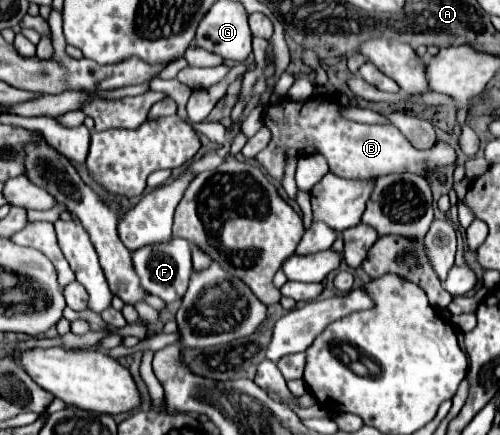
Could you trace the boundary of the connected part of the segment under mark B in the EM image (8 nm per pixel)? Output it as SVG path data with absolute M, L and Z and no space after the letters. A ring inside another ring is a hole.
M318 96L316 102L312 98L280 98L278 102L268 104L262 122L272 132L272 138L268 146L256 156L256 160L278 182L284 178L286 162L306 154L322 154L330 166L330 172L342 178L372 178L392 172L414 172L426 176L426 168L442 170L456 162L456 152L448 144L438 142L430 150L416 150L396 126L368 126L346 120L340 112L340 106L328 96ZM300 114L302 134L298 134Z

